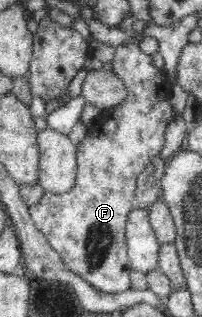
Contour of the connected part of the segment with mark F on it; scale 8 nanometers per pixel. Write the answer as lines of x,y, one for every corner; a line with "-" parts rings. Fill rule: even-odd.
130,38
127,42
123,42
117,48
115,48
115,55
113,55
113,61
111,61
111,69
112,72
121,79
123,85
127,88
128,95
125,99
122,99
122,102
119,102
116,106
113,106
109,111
103,109
99,114
98,120
94,125
97,125
97,129
99,129
99,137
89,137
89,141
87,141
87,137
76,146
76,174
74,186
71,187
70,190
66,192
61,192
58,194
57,192
49,192
45,191
43,195
41,195
41,199
35,203
35,205
31,205
28,207
29,213
35,222
35,225
43,232
45,238
49,242
49,245
52,247
52,250
55,252
58,261
63,261
63,265
67,267
67,269
73,271
73,273
77,273
83,281
87,284
91,285
95,290
101,291
103,293
122,293
127,289
131,288
130,281
130,260
128,259
128,254
126,252
126,239
124,236
125,224
127,221
127,215
131,211
131,208
135,205
134,195
136,190
136,179
138,175
141,173
141,170
145,167
145,164
148,162
148,159
153,154
159,154
165,145
165,129
170,120
174,120
177,116
175,111
172,110
171,105
171,85
169,81
166,79
164,72
158,70
153,65
152,57
146,55
146,53
142,52
139,46
141,40
136,38

